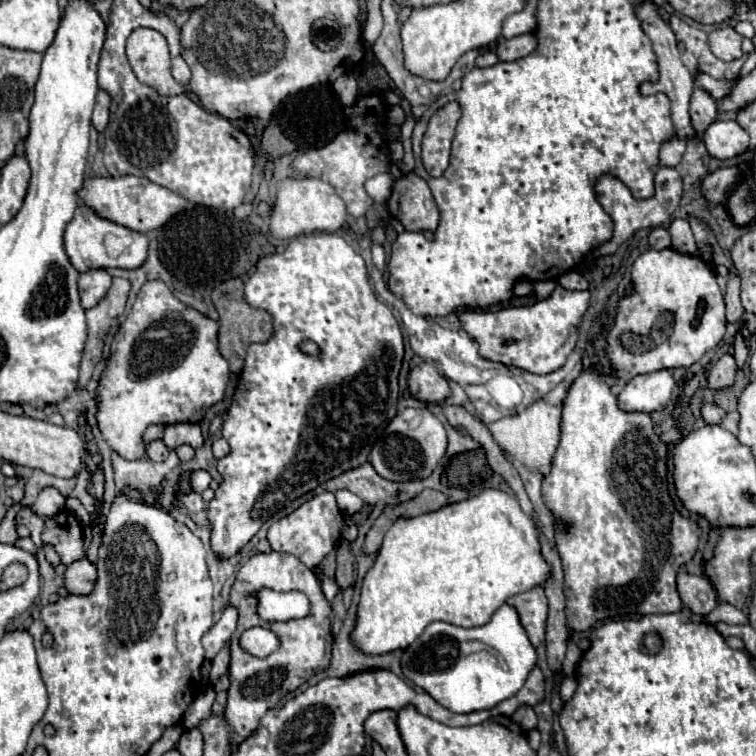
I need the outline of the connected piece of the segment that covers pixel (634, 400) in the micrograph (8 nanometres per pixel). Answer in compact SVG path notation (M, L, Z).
M658 370L632 378L618 394L618 406L626 412L654 412L668 404L674 388L670 370Z

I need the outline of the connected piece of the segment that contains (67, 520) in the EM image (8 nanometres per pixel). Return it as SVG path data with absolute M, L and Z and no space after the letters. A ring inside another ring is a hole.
M62 511L58 516L46 519L42 533L46 543L53 543L59 553L61 563L65 566L69 566L74 560L80 560L84 556L82 528L71 512ZM46 533L59 533L59 542L58 540L56 542L54 537L52 541L52 534Z

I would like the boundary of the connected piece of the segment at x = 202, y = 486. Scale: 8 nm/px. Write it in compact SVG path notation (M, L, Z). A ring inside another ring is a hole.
M196 470L196 472L192 472L192 476L190 476L190 486L192 486L192 490L194 490L196 494L202 494L202 492L208 488L210 480L212 480L212 478L210 478L208 472Z

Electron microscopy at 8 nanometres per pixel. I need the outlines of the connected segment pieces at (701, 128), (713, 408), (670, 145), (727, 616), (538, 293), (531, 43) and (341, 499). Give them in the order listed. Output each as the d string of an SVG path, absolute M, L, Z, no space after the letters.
M694 88L692 100L690 100L690 120L692 128L696 130L696 138L702 140L706 128L716 120L718 116L718 104L712 100L704 90Z
M706 402L706 404L702 404L702 408L700 408L700 412L702 412L702 418L704 418L704 422L706 424L718 424L720 420L722 420L722 416L726 414L718 404L714 404L714 402Z
M674 134L660 148L660 166L670 166L670 168L678 166L684 150L686 150L686 138L680 138L678 134Z
M722 602L710 614L704 616L704 622L708 622L708 624L716 624L720 620L726 624L750 624L748 616L742 610L730 606L730 604L722 604Z
M540 281L534 283L534 293L537 300L543 300L554 291L556 283L553 281Z
M522 34L522 36L510 38L510 40L500 40L496 54L500 60L510 62L510 60L518 60L518 58L532 54L536 48L538 48L536 36L534 34Z
M346 490L336 492L336 502L338 502L340 510L344 514L348 514L348 516L352 516L352 514L356 514L356 512L360 512L364 508L364 502L358 496L354 496L352 492L346 492Z

